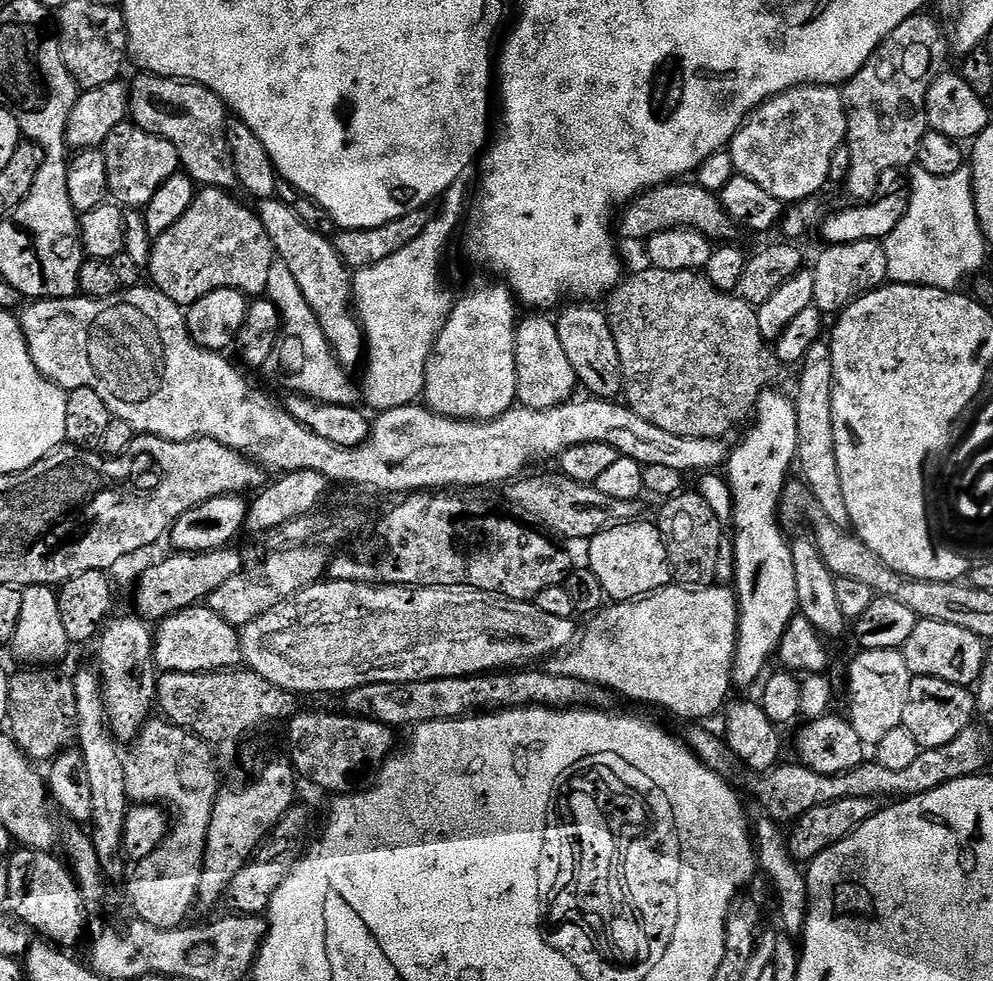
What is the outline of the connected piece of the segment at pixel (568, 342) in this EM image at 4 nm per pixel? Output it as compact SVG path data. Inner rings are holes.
M572 302L568 309L565 310L564 313L561 314L560 317L555 317L554 323L556 329L558 330L558 339L562 342L562 350L566 350L566 358L570 358L570 366L574 366L574 374L576 375L577 381L582 385L583 391L584 388L586 391L585 393L591 394L597 400L610 400L615 401L617 397L621 395L623 386L624 386L624 379L622 378L622 374L620 373L620 363L618 362L618 346L614 346L614 334L610 330L610 322L608 321L608 313L607 311L601 310L600 312L596 308L591 308L591 303L588 302Z

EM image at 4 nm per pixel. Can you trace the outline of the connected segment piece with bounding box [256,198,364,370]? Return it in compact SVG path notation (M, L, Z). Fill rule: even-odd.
M279 200L261 201L256 210L257 216L272 242L273 251L286 262L290 274L294 275L304 299L320 324L333 357L343 369L350 370L359 360L361 363L364 356L363 329L352 313L351 271L341 262L331 239L326 240L308 228L288 205Z

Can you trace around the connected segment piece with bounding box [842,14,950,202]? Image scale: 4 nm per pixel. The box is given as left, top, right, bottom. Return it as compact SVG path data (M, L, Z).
M928 14L912 16L894 34L880 43L874 59L866 62L862 70L843 85L845 113L848 115L848 134L846 152L850 157L846 187L856 202L871 202L877 199L879 176L892 172L895 168L915 165L920 155L922 138L930 131L926 114L926 94L932 83L945 71L950 44L943 32Z

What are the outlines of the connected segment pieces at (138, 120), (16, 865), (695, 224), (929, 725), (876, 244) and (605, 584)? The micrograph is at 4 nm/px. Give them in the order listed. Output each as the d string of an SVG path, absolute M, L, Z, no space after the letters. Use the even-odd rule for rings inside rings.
M142 74L130 86L129 109L137 127L170 142L179 156L181 169L193 183L203 187L232 190L238 181L228 150L228 110L209 88L171 77Z
M15 849L6 862L6 904L7 911L21 924L55 945L67 948L79 942L86 924L86 911L74 876L54 856L32 849Z
M669 182L659 188L641 192L635 200L623 209L624 217L619 217L618 232L628 240L647 242L652 236L669 232L675 228L692 228L713 242L728 242L734 231L732 220L724 212L719 195L708 192L696 182Z
M913 676L906 694L902 727L914 734L914 742L918 742L921 749L941 748L946 742L954 742L954 738L973 723L972 718L976 715L975 695L965 685L951 684L942 678Z
M878 240L829 244L811 269L814 278L814 307L825 314L839 314L867 292L884 287L888 280L888 263L883 243Z
M637 518L631 524L619 524L591 537L586 547L588 564L609 601L638 600L660 588L669 587L668 551L655 523L647 524L643 518Z

